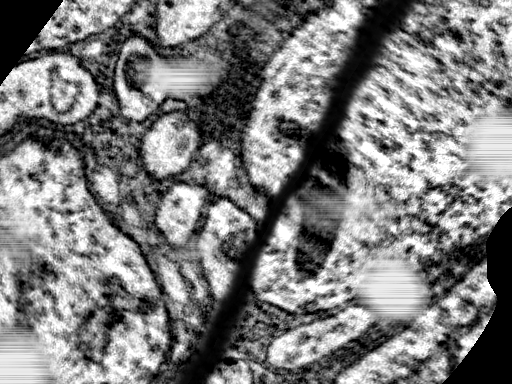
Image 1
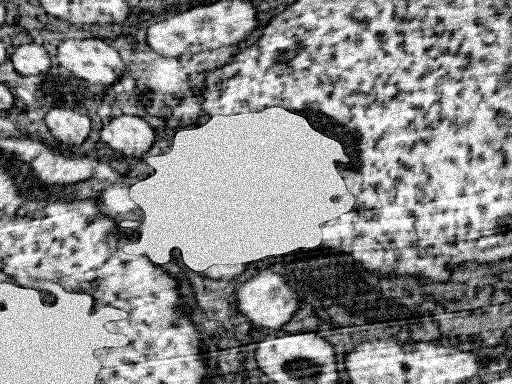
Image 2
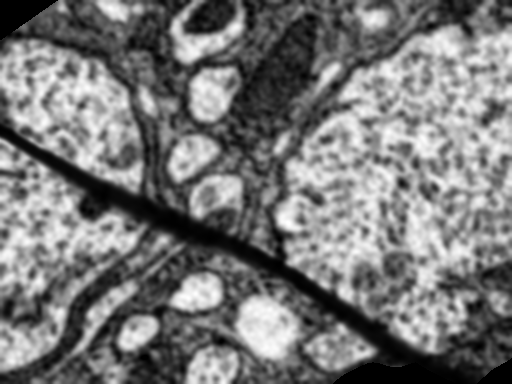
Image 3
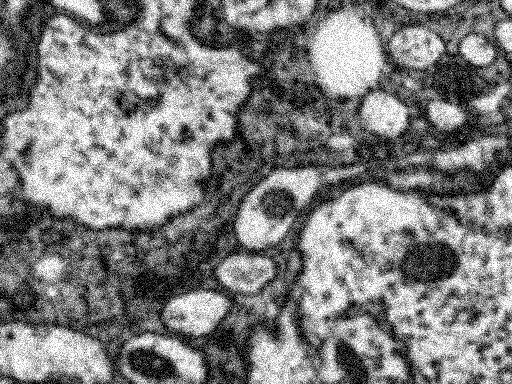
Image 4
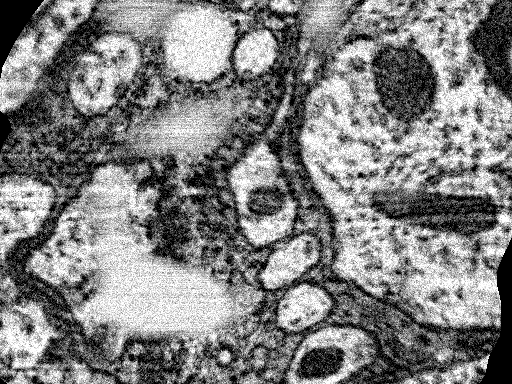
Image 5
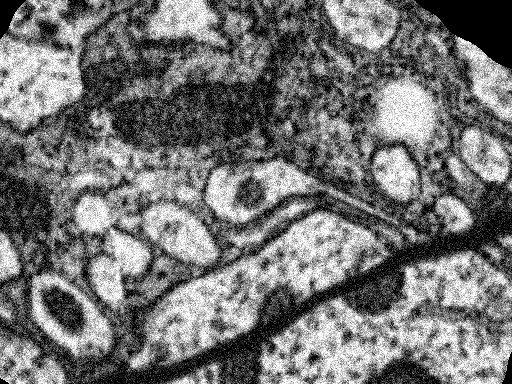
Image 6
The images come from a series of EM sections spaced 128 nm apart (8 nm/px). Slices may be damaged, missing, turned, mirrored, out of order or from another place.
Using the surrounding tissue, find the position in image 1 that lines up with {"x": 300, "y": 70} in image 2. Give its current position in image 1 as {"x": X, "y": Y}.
{"x": 374, "y": 225}

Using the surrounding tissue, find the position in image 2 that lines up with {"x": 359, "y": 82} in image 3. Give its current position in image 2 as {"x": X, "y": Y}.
{"x": 401, "y": 234}

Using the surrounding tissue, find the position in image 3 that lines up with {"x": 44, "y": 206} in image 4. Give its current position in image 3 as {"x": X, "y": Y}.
{"x": 420, "y": 70}

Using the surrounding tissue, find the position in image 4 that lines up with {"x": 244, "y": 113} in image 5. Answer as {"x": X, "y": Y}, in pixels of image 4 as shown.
{"x": 330, "y": 139}

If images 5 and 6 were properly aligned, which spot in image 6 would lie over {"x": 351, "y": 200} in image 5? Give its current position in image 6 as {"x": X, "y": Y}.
{"x": 271, "y": 285}

